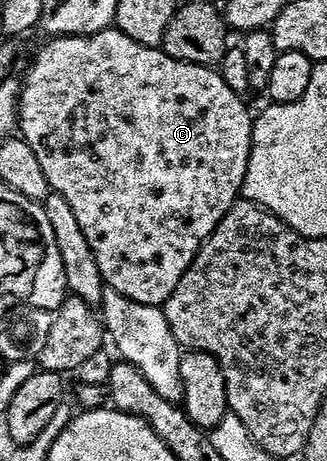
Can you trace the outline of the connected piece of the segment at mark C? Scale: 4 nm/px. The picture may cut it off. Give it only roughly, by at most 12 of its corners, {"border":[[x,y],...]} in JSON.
{"border":[[118,28],[56,35],[19,136],[103,284],[163,306],[253,114]]}

